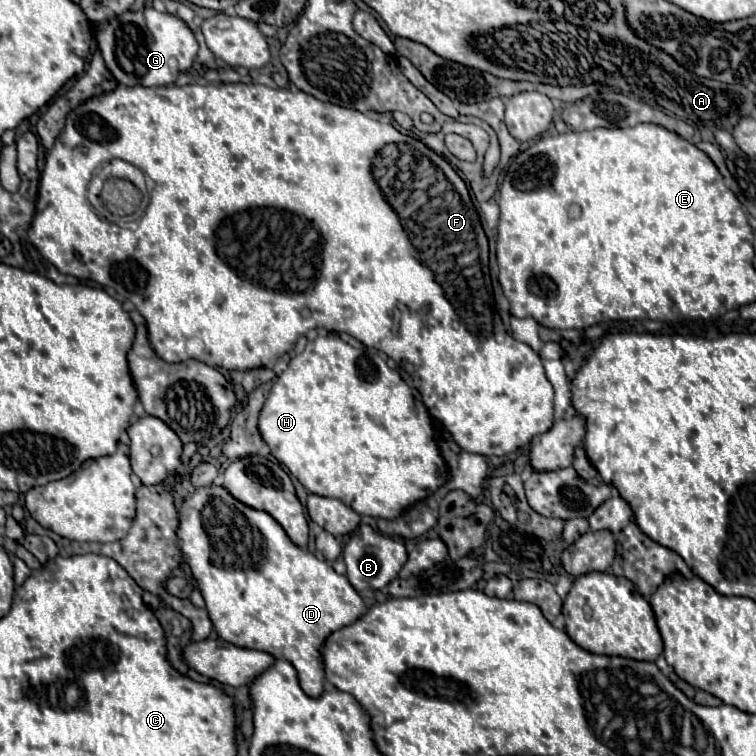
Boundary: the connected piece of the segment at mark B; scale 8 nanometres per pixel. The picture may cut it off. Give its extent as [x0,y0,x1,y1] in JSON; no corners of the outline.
[344,525,406,589]

